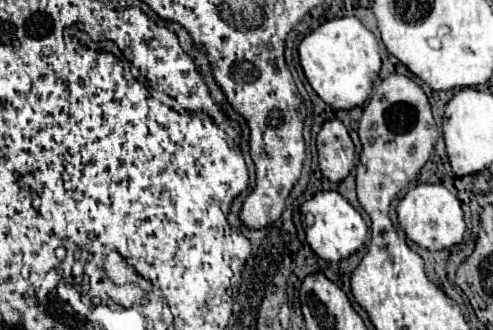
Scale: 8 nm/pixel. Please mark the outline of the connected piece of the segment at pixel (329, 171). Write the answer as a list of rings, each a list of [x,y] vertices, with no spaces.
[[[327,120],[317,134],[319,168],[325,178],[339,184],[355,164],[355,144],[341,120]]]

